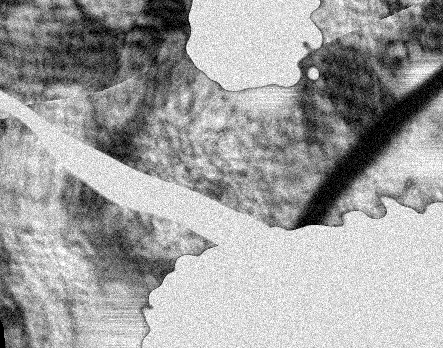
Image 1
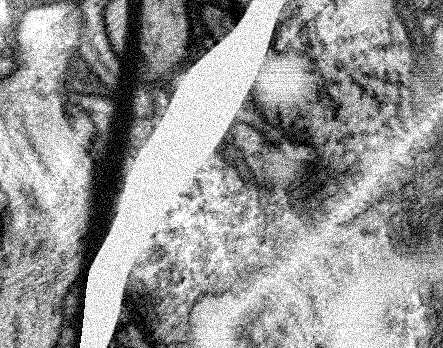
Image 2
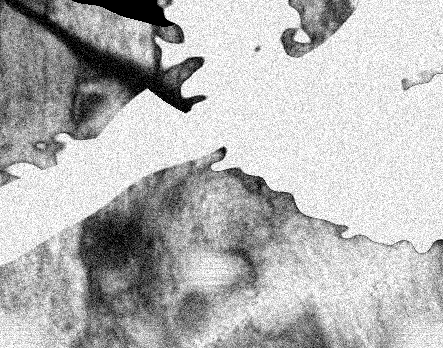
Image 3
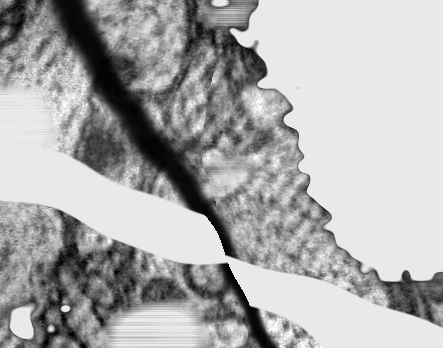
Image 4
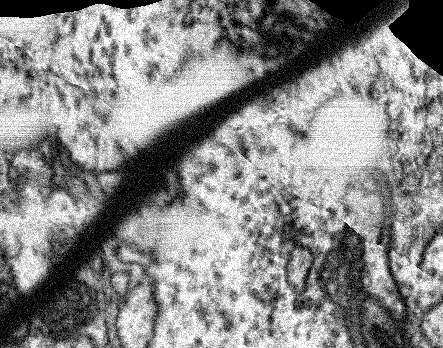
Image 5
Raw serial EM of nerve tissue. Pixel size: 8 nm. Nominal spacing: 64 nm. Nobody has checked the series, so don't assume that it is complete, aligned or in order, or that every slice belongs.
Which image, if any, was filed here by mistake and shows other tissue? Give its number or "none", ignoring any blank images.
5

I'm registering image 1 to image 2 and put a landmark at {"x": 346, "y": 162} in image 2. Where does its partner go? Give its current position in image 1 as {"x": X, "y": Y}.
{"x": 364, "y": 38}

